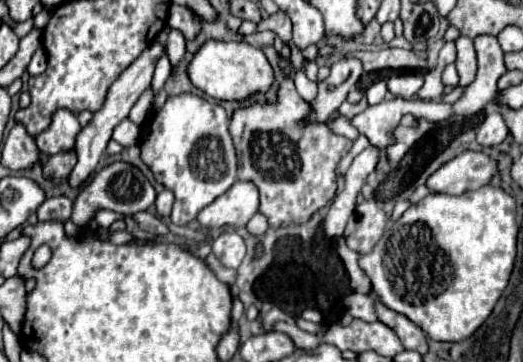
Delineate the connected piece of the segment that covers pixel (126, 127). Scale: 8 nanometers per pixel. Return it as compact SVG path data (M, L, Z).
M128 118L124 122L120 122L116 128L114 128L114 134L112 138L122 144L122 146L134 146L136 142L140 142L140 126L136 126L134 122L130 122Z

